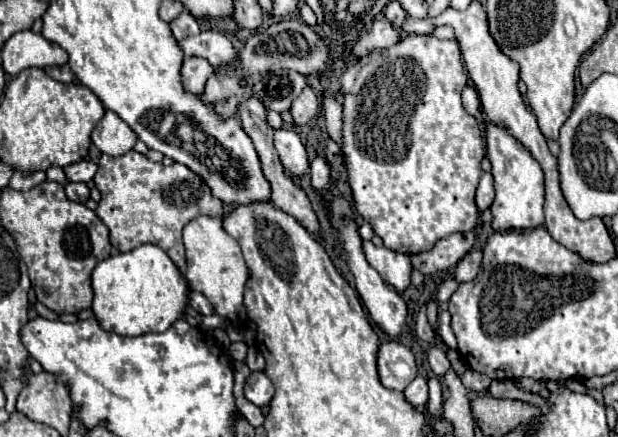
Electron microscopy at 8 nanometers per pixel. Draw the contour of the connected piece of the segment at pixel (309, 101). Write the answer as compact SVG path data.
M306 87L306 89L296 97L296 101L292 103L290 113L292 113L292 117L294 117L294 121L296 121L298 125L306 125L312 117L316 117L318 109L320 109L318 97L314 95L312 87Z

